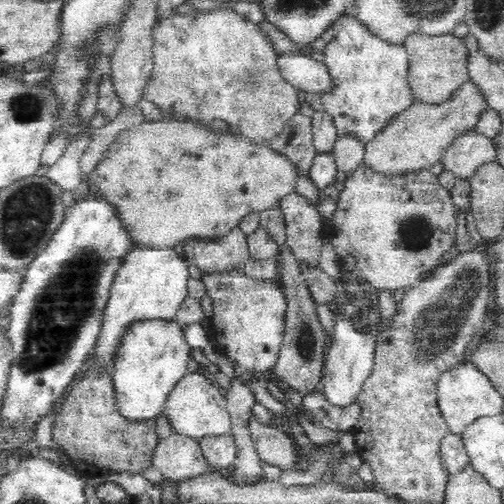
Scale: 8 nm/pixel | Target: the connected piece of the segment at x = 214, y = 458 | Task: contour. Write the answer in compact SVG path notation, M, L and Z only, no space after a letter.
M231 433L208 434L198 440L210 469L228 468L234 462L236 446Z

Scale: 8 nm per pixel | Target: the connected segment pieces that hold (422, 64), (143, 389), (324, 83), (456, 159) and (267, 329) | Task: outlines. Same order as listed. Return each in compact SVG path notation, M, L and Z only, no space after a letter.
M416 31L405 36L403 42L406 45L409 66L409 86L412 90L413 102L424 104L438 104L447 101L456 92L456 88L471 80L468 72L470 50L466 48L464 37L454 33L442 33L432 35L430 33Z
M136 317L123 324L111 363L113 389L117 398L120 412L129 420L146 420L146 417L154 417L160 414L165 396L173 387L173 384L186 372L188 359L191 357L192 347L186 338L185 327L176 321L175 317Z
M280 53L278 66L283 76L298 89L306 93L322 95L333 94L337 90L336 80L332 77L326 61L299 53Z
M475 130L466 131L449 144L441 160L456 177L469 179L480 165L497 160L496 143Z
M232 267L202 275L205 295L212 300L210 324L216 328L216 338L236 360L236 374L250 378L273 370L284 335L287 304L280 277L246 275L244 268Z

